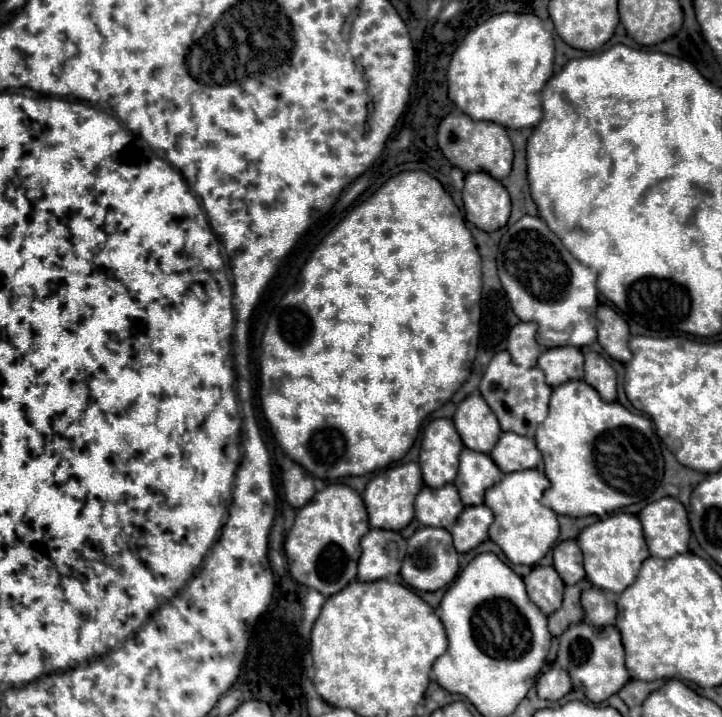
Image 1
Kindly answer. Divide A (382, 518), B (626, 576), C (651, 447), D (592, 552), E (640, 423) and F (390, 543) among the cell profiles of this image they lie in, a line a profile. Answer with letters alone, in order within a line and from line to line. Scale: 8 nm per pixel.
A
B D
C E
F

